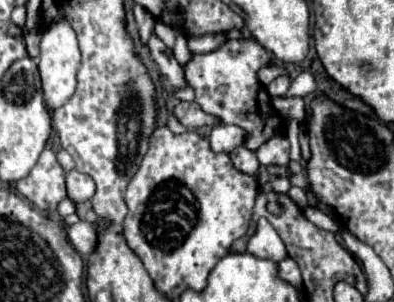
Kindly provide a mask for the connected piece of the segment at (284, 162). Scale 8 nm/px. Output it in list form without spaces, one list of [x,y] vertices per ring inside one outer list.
[[[279,133],[277,137],[263,143],[257,149],[257,159],[265,167],[269,167],[269,165],[287,167],[289,165],[289,141],[287,141],[287,135]]]

